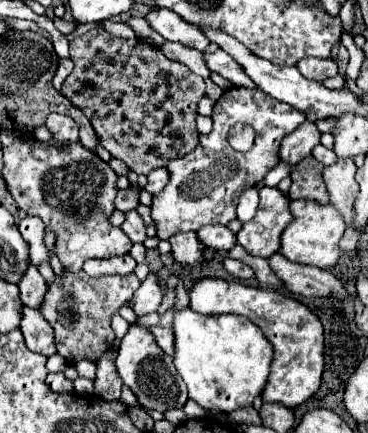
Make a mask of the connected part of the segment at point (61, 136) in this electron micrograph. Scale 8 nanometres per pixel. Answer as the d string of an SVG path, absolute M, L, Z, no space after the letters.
M49 115L47 121L45 121L45 127L51 131L53 139L57 143L75 143L79 141L77 137L77 123L71 119L71 117L65 117L65 115Z

